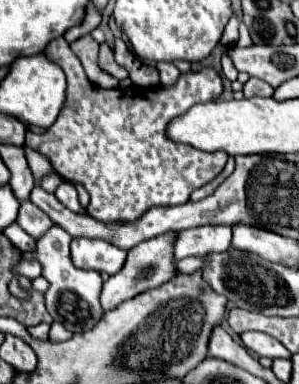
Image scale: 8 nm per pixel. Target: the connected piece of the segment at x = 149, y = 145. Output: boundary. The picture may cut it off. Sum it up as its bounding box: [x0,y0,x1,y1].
[25,37,227,223]

